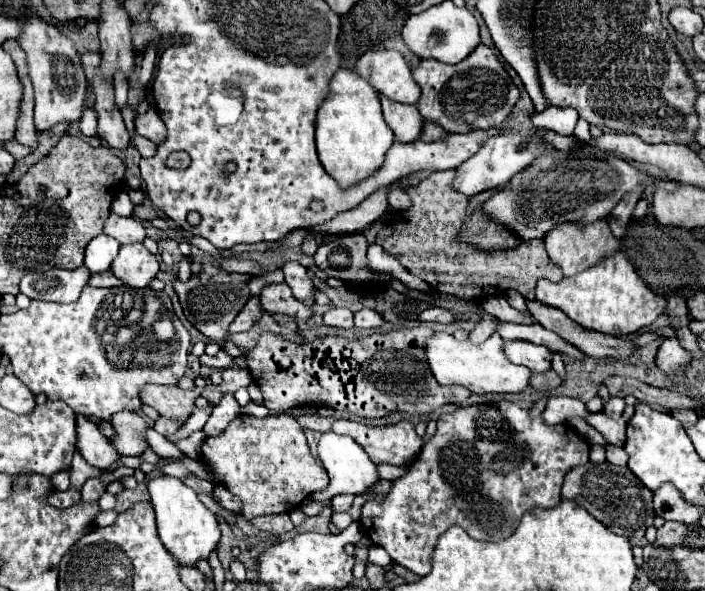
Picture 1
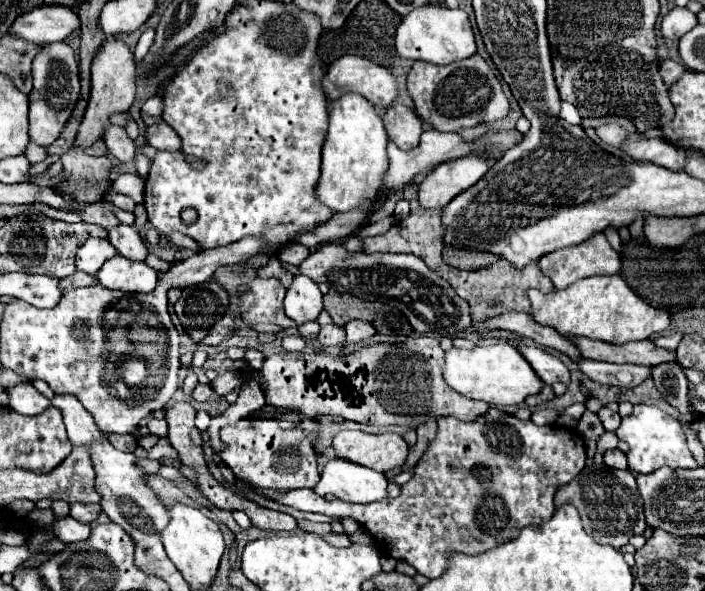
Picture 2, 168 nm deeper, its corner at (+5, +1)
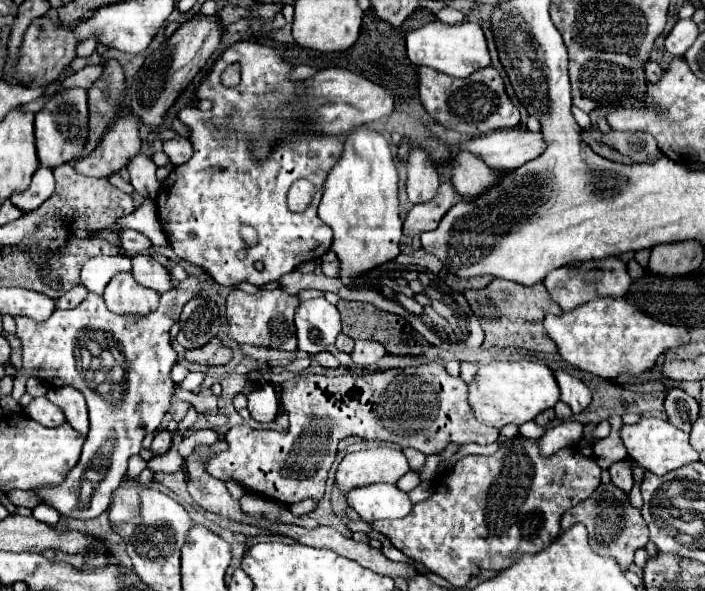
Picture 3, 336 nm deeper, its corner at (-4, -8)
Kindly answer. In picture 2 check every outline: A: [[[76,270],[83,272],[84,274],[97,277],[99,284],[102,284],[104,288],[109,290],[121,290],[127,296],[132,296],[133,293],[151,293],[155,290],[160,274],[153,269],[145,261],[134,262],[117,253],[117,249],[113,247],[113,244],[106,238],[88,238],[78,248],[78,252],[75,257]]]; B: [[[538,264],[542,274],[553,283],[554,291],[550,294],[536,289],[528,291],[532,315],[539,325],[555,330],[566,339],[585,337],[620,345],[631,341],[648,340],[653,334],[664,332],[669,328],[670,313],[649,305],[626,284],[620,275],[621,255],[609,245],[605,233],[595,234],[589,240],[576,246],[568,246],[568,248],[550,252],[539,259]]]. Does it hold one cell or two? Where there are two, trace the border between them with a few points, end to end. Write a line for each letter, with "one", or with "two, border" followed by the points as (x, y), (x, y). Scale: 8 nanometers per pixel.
A: two, border (117, 253), (109, 257), (100, 266), (96, 275)
B: two, border (619, 273), (590, 275), (554, 291)

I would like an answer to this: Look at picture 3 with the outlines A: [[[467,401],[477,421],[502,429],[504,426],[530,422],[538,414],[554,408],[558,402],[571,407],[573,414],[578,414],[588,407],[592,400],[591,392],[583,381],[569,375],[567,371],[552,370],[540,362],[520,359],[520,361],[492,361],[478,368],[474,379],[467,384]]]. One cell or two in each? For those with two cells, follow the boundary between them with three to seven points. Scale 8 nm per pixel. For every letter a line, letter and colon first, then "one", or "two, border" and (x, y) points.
A: two, border (553, 370), (552, 376), (559, 389), (560, 400)

